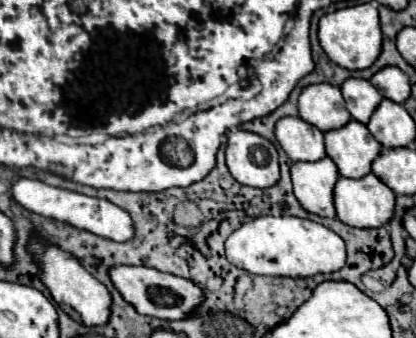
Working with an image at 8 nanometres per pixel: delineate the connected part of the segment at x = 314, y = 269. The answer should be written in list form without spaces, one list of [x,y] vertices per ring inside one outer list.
[[[259,216],[239,230],[235,230],[225,242],[225,256],[237,268],[259,276],[287,276],[307,278],[315,274],[331,274],[345,266],[345,242],[329,228],[295,218],[295,216]]]

